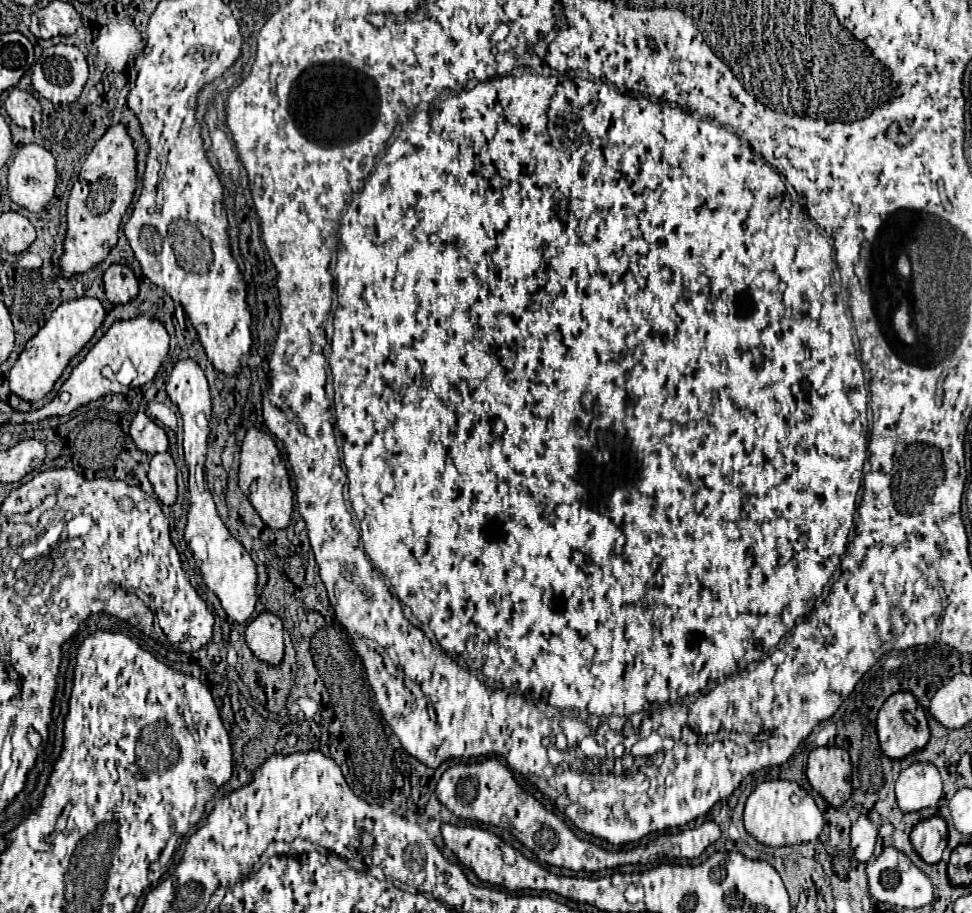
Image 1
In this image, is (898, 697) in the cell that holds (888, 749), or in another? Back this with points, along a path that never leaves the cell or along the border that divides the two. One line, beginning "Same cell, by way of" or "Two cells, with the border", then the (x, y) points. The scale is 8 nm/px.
Same cell, by way of (897, 721)

